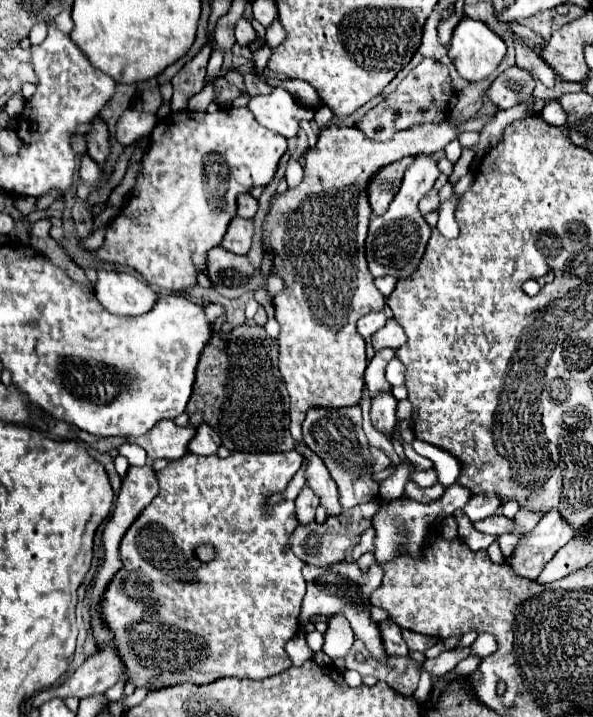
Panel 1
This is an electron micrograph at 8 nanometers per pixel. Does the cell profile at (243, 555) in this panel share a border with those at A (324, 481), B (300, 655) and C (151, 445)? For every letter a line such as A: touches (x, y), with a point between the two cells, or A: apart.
A: touches (301, 455)
B: touches (286, 649)
C: touches (179, 458)

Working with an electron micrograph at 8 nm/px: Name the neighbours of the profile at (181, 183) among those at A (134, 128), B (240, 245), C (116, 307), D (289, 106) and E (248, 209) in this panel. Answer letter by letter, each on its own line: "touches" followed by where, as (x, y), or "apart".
A: touches (153, 128)
B: touches (226, 229)
C: touches (143, 279)
D: touches (262, 124)
E: touches (236, 203)

